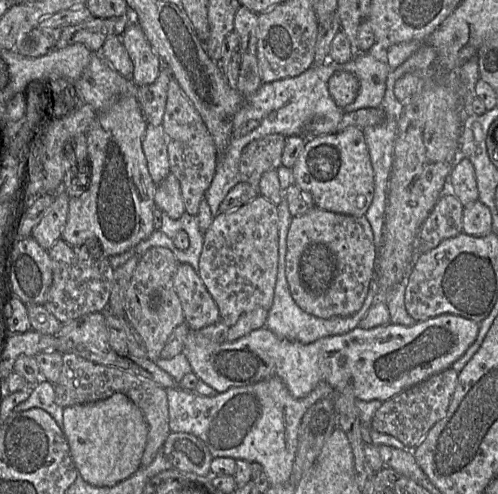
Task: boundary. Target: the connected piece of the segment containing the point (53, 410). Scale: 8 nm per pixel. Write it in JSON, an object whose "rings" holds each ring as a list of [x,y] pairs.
{"rings":[[[44,378],[31,387],[30,396],[18,404],[14,411],[21,412],[34,407],[48,412],[63,431],[64,408],[55,402],[54,385]]]}

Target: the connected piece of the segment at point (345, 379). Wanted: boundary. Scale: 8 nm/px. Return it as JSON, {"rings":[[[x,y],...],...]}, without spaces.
{"rings":[[[443,314],[413,326],[386,324],[371,329],[355,328],[343,334],[321,338],[313,343],[303,344],[275,335],[266,326],[254,330],[235,340],[221,343],[212,342],[196,330],[190,330],[182,353],[187,357],[192,371],[218,393],[230,388],[251,385],[278,376],[294,398],[306,397],[319,382],[327,382],[336,393],[341,389],[352,389],[355,397],[362,401],[382,402],[396,396],[405,389],[421,383],[430,376],[440,373],[457,361],[475,341],[480,323],[458,315]]]}

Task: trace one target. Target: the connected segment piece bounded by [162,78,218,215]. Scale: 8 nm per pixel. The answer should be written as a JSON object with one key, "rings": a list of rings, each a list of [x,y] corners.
{"rings":[[[174,78],[168,84],[162,125],[167,137],[170,171],[180,183],[185,210],[191,215],[198,215],[200,204],[216,173],[218,152],[200,114]]]}

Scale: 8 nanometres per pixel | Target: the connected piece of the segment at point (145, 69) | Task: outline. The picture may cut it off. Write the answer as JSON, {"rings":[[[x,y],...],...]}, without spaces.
{"rings":[[[132,20],[119,37],[133,62],[132,82],[137,87],[152,84],[164,64],[152,49],[140,25]]]}

